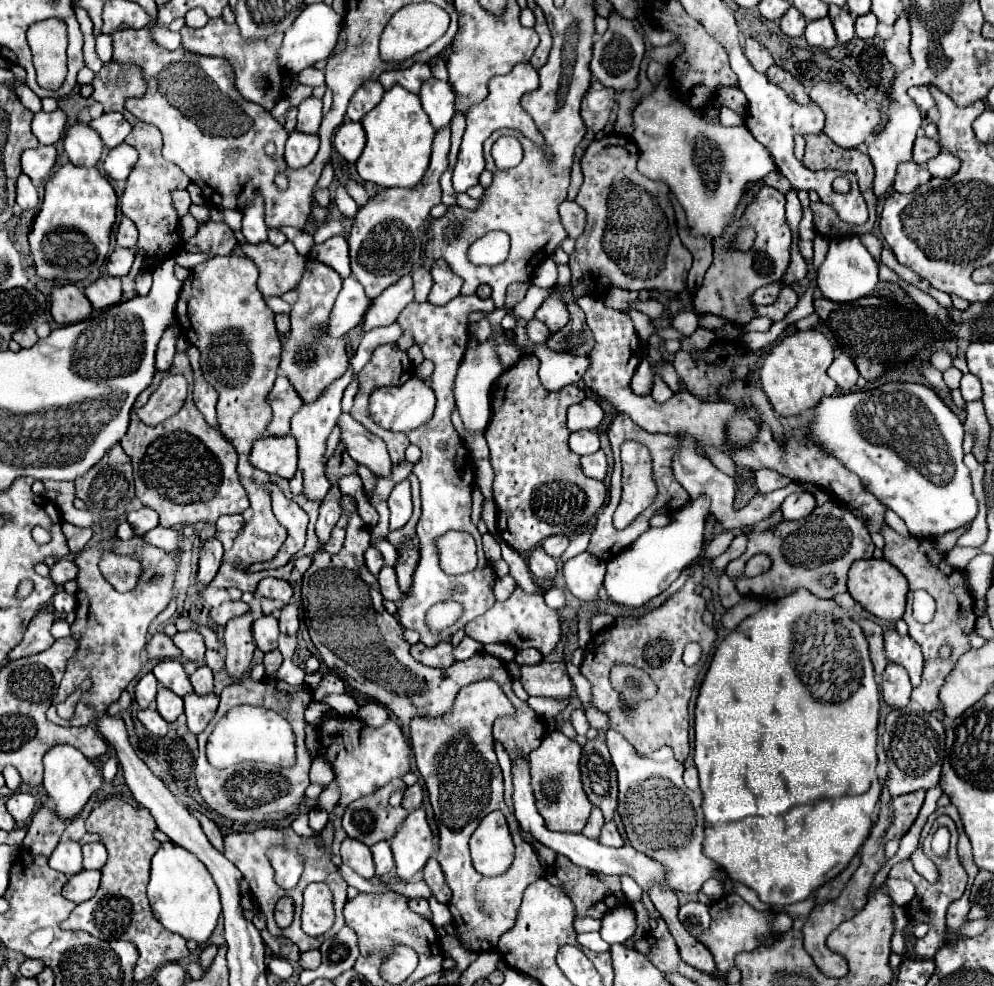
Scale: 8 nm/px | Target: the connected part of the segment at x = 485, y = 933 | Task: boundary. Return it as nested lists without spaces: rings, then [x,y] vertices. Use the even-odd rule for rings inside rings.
[[[478,680],[464,686],[454,702],[454,708],[446,716],[426,720],[414,718],[410,722],[410,742],[418,764],[418,770],[430,792],[434,816],[438,816],[440,850],[438,862],[446,876],[446,884],[452,890],[448,910],[452,924],[460,932],[460,940],[468,944],[472,952],[494,950],[498,938],[516,924],[522,892],[528,884],[544,876],[544,870],[532,850],[518,834],[518,822],[504,804],[502,772],[494,754],[492,726],[498,716],[514,716],[514,706],[506,698],[504,690],[494,680]],[[500,810],[506,816],[510,834],[514,838],[516,854],[512,866],[494,878],[482,876],[474,870],[468,850],[470,834],[476,830],[480,820],[490,812]],[[480,902],[486,904],[486,914],[480,910]]]

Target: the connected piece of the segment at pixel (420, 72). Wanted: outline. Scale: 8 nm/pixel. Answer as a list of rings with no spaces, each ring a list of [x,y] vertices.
[[[416,62],[416,64],[412,64],[412,66],[406,68],[406,70],[382,72],[380,84],[384,86],[384,90],[388,90],[388,88],[394,86],[394,84],[400,84],[400,86],[404,86],[406,90],[418,94],[420,84],[422,84],[424,80],[428,80],[430,76],[432,76],[430,66],[428,66],[428,64],[422,64],[422,62]]]

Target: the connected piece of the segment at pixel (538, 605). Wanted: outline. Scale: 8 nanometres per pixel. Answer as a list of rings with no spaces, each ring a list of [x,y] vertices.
[[[516,588],[512,592],[512,596],[504,602],[496,602],[494,608],[490,608],[490,612],[478,616],[476,620],[472,620],[470,624],[466,624],[464,628],[466,636],[482,642],[482,644],[490,644],[490,642],[506,642],[516,650],[522,648],[536,648],[540,650],[544,656],[548,656],[554,646],[560,640],[560,614],[552,608],[548,608],[544,604],[542,596],[530,596],[524,594],[520,588]]]

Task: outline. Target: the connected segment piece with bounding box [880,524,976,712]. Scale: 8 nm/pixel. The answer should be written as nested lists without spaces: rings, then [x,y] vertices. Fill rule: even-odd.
[[[882,526],[880,534],[886,540],[884,546],[884,560],[894,564],[910,584],[908,604],[904,612],[904,622],[908,624],[908,634],[920,644],[924,654],[924,674],[920,686],[914,688],[912,698],[926,710],[936,712],[942,710],[942,702],[938,698],[940,688],[944,686],[946,678],[954,670],[954,664],[962,654],[970,650],[968,634],[976,626],[976,614],[974,614],[974,596],[970,594],[970,588],[966,584],[966,572],[960,568],[954,568],[946,560],[946,552],[938,550],[934,546],[934,538],[916,538],[916,536],[900,536],[890,526]],[[914,590],[926,590],[936,600],[936,612],[931,622],[922,624],[912,618],[912,592]]]

